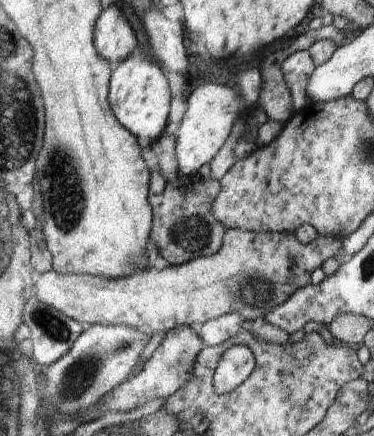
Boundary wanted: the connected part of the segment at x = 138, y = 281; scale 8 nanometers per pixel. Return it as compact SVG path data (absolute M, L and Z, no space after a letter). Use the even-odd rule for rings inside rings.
M226 229L222 246L213 255L199 257L179 265L169 265L159 270L146 265L131 275L120 278L106 278L85 274L60 274L48 271L36 276L35 292L40 301L53 306L79 323L92 325L126 325L137 328L144 334L169 332L174 327L192 327L196 333L210 319L228 313L242 315L246 320L264 318L275 306L286 302L303 286L311 285L310 274L320 268L328 258L334 256L343 246L343 239L318 235L310 244L298 242L294 233L243 231Z

